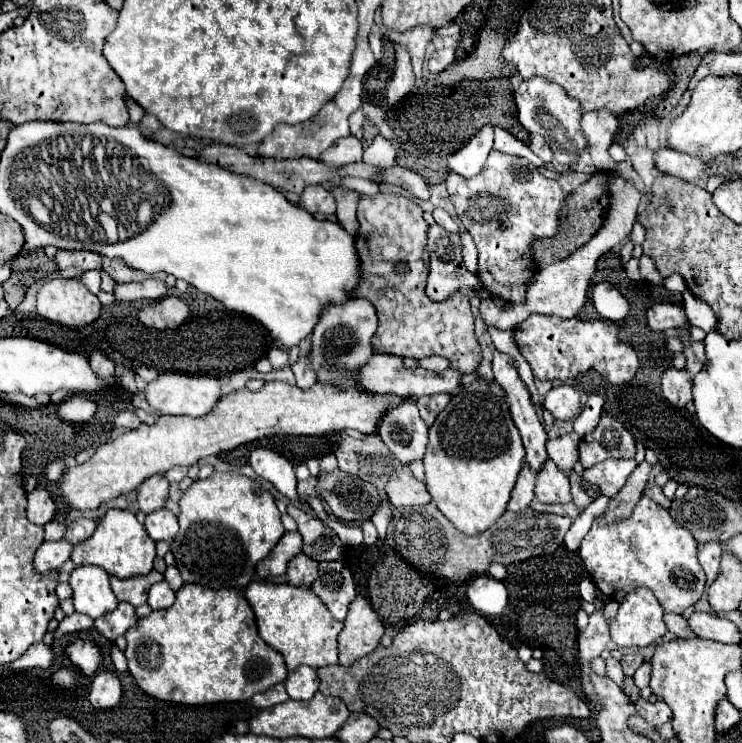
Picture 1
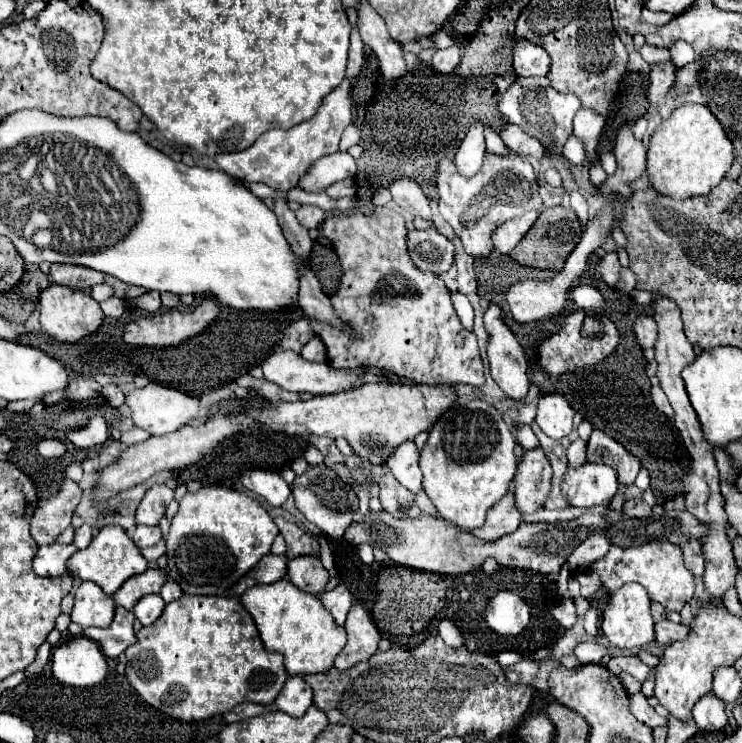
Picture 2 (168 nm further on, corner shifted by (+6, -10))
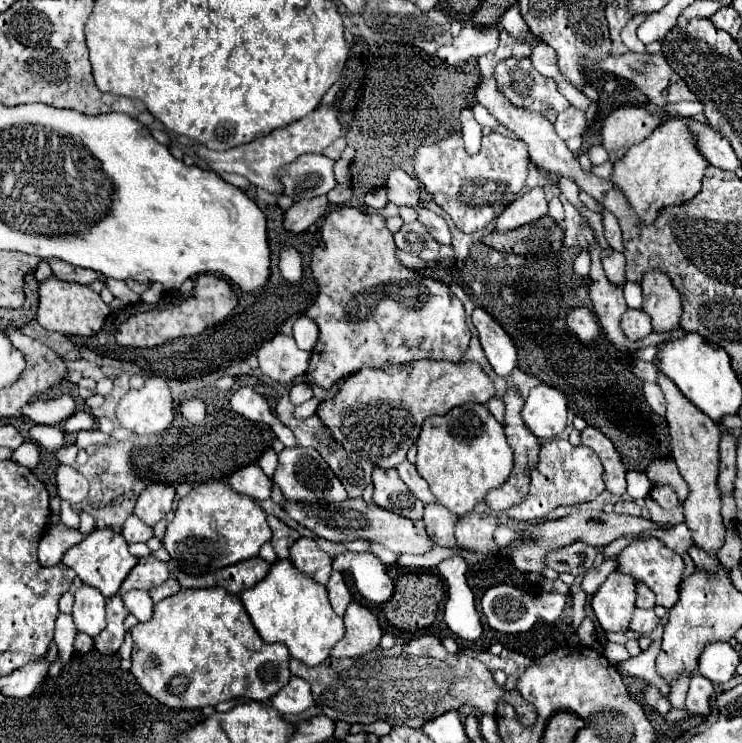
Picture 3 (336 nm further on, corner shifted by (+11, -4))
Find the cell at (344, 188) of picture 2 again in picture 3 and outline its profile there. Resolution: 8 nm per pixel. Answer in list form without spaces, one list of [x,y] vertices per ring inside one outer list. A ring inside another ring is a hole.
[[[319,196],[313,200],[299,200],[283,214],[283,228],[291,234],[305,232],[313,222],[325,216],[327,212],[327,198]]]

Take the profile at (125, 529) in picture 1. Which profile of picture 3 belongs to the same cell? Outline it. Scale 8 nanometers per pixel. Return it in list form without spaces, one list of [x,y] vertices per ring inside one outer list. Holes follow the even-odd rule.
[[[97,528],[83,542],[79,542],[77,546],[69,548],[69,552],[65,552],[63,564],[67,568],[73,568],[83,584],[97,588],[103,596],[115,596],[123,580],[131,572],[131,568],[137,564],[137,558],[127,550],[127,542],[121,536],[121,532],[109,528]]]

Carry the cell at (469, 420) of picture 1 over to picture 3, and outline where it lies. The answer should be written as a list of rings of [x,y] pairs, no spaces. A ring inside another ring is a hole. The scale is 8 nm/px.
[[[465,404],[465,406],[453,408],[445,416],[429,416],[423,422],[423,430],[417,440],[417,464],[415,466],[417,466],[417,472],[421,474],[421,478],[427,480],[427,484],[429,484],[431,492],[437,496],[439,504],[449,508],[453,514],[463,516],[463,514],[471,512],[475,508],[475,504],[481,502],[491,488],[497,488],[507,480],[507,476],[513,468],[513,450],[507,444],[503,426],[491,416],[487,406]]]

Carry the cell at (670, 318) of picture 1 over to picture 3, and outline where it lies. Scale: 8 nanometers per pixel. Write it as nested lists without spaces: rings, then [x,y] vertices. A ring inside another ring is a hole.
[[[629,308],[621,318],[621,328],[629,340],[643,340],[653,332],[651,320],[643,310]]]

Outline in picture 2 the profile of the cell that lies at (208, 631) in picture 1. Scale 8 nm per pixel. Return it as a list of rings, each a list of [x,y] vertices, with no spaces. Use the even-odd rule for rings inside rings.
[[[184,594],[178,602],[166,604],[158,622],[138,630],[136,638],[136,644],[126,650],[126,678],[130,686],[144,702],[180,720],[204,720],[214,714],[224,714],[244,700],[272,704],[288,678],[282,654],[272,654],[262,646],[252,616],[238,598]]]

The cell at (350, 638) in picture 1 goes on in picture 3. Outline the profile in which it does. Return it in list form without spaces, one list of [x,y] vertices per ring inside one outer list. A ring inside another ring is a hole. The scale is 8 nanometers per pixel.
[[[351,602],[345,612],[345,626],[347,626],[345,636],[331,648],[333,658],[361,656],[379,646],[383,628],[369,608]]]

